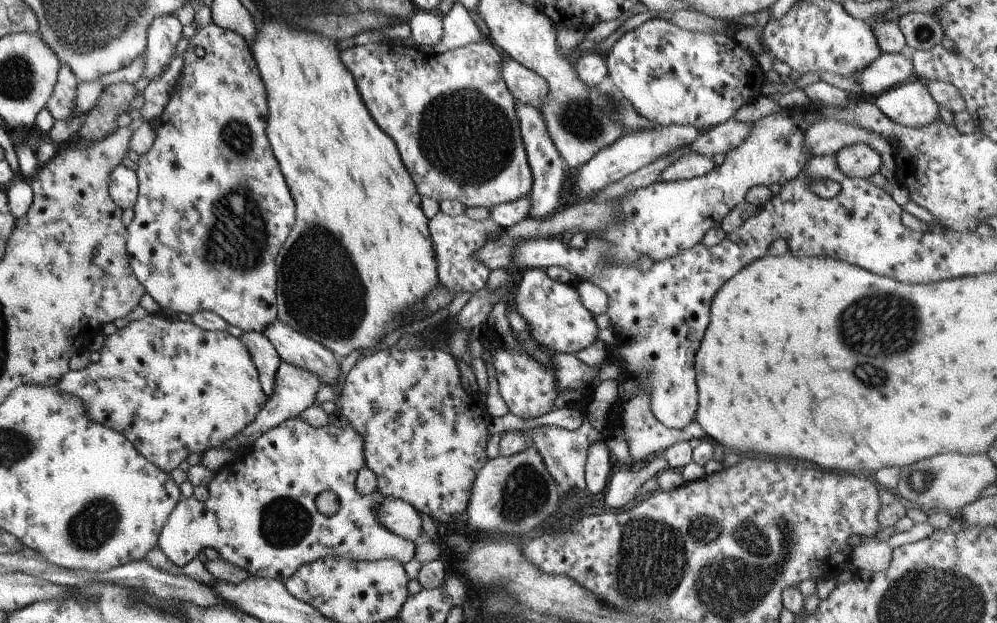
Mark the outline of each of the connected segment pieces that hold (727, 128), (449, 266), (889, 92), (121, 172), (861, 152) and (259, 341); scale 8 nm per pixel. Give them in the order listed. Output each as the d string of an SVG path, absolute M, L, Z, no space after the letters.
M727 119L708 130L699 132L698 137L689 145L690 152L711 157L725 154L740 145L752 129L752 123Z
M438 210L428 220L428 231L434 250L434 260L439 284L451 293L474 293L486 286L488 269L475 255L500 226L491 218L483 220L469 218L465 213L448 215Z
M915 80L888 88L875 96L874 105L894 123L917 128L945 116L925 87Z
M117 165L108 178L108 193L111 200L121 209L132 210L138 193L138 182L133 170Z
M855 143L840 148L834 153L839 172L845 176L858 179L867 179L878 172L881 159L876 150L865 143Z
M255 331L241 333L238 339L245 345L253 361L261 390L266 394L267 398L273 392L274 374L277 367L282 363L282 360L263 333Z

